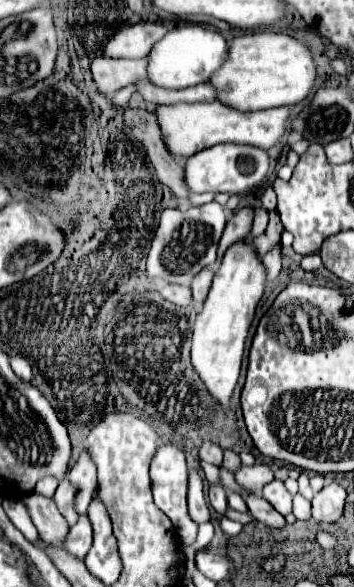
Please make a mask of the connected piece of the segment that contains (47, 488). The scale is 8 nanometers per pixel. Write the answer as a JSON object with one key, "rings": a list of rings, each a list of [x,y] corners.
{"rings":[[[43,477],[37,485],[35,485],[35,493],[39,495],[45,495],[45,497],[53,497],[55,489],[57,489],[57,479],[51,479],[51,477]]]}

